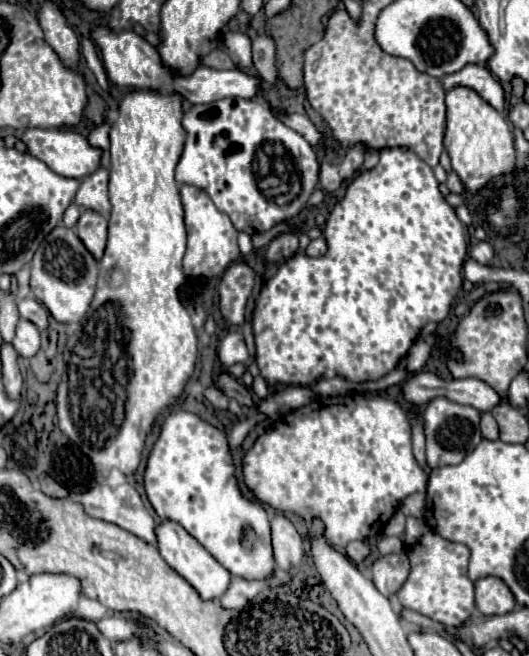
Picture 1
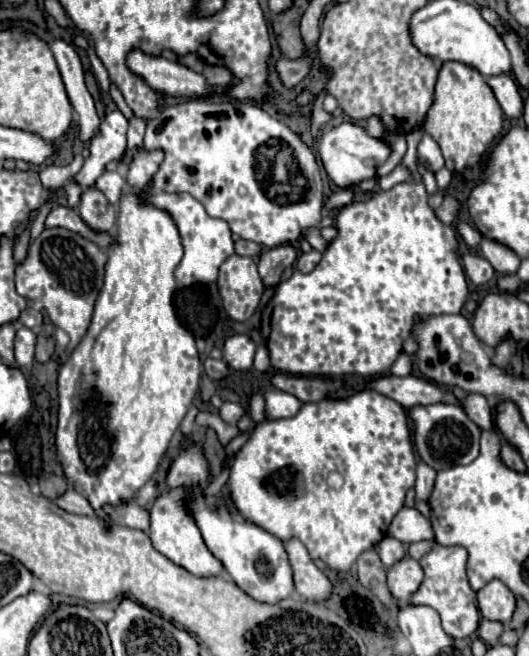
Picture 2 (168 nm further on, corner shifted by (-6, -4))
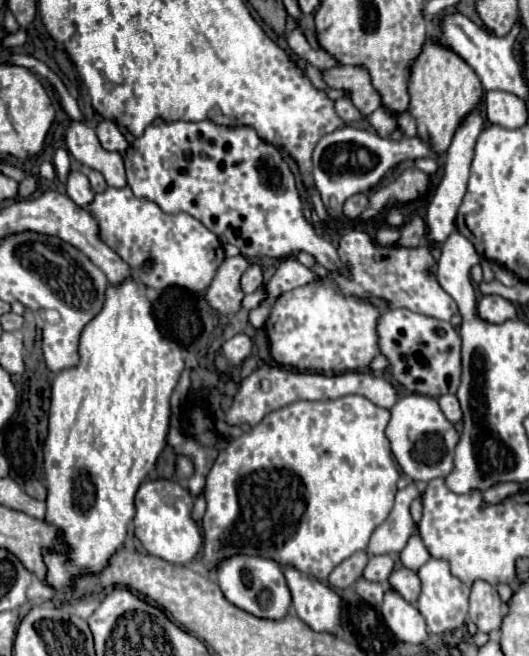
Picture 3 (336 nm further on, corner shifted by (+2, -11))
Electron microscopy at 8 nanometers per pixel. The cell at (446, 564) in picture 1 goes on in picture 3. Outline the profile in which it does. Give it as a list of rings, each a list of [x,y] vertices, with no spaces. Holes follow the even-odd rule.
[[[431,559],[417,573],[423,583],[423,591],[417,601],[417,609],[425,617],[427,629],[431,633],[445,633],[455,627],[463,627],[465,617],[467,617],[467,607],[469,607],[469,587],[451,575],[449,563],[443,559]]]

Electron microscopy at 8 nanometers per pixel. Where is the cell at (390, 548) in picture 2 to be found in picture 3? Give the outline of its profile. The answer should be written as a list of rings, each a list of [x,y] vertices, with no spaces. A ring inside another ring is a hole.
[[[375,555],[367,561],[367,565],[363,569],[363,577],[367,581],[387,585],[387,579],[389,579],[391,571],[393,571],[393,559],[389,555]]]

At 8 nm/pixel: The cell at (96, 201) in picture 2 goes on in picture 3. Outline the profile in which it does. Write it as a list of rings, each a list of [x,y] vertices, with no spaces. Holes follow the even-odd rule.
[[[73,167],[67,181],[67,195],[81,207],[85,207],[91,199],[93,199],[93,191],[91,191],[91,185],[89,185],[89,179],[85,173],[81,173],[81,167]]]

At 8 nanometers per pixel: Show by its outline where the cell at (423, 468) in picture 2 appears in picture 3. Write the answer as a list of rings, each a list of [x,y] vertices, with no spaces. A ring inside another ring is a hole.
[[[413,483],[397,491],[395,507],[391,509],[387,521],[379,525],[371,535],[371,541],[367,545],[369,557],[385,555],[385,553],[399,553],[407,545],[407,539],[413,533],[417,533],[415,521],[411,519],[411,513],[409,513],[409,505],[415,497],[419,497],[419,491],[415,489]]]

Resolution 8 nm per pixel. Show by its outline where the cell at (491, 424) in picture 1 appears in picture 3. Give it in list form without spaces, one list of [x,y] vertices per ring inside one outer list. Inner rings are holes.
[[[441,395],[437,401],[439,401],[439,407],[441,407],[443,415],[451,423],[459,423],[461,421],[461,409],[459,409],[459,401],[457,401],[455,395]]]

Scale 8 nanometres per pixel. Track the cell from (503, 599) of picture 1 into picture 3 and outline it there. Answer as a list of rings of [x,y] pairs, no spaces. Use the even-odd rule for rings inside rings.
[[[475,581],[469,597],[469,617],[483,633],[493,633],[501,629],[501,597],[493,585],[487,581]]]

